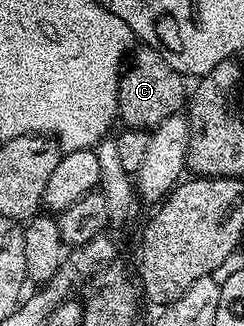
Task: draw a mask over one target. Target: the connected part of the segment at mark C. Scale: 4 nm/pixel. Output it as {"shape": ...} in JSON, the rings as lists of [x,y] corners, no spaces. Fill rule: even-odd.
{"shape":[[[145,45],[139,48],[129,56],[131,67],[127,66],[118,76],[117,118],[123,119],[126,122],[123,124],[130,129],[153,129],[160,121],[179,114],[187,106],[188,83],[180,72],[167,65],[161,51]]]}

